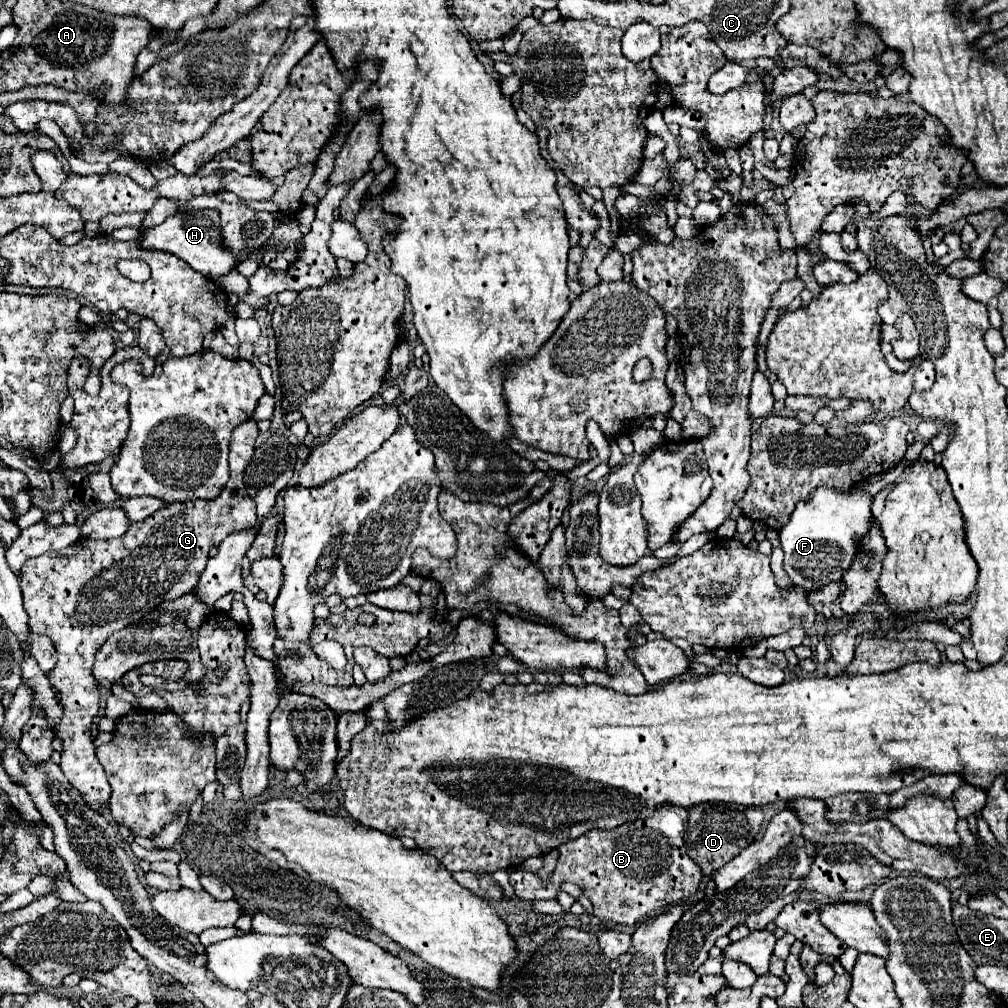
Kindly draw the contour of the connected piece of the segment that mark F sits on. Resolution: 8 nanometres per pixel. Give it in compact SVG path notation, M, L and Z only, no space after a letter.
M816 488L808 500L798 502L790 522L780 530L784 570L792 584L814 590L842 580L856 554L856 540L870 528L870 516L870 496L864 490L836 492L832 488Z

